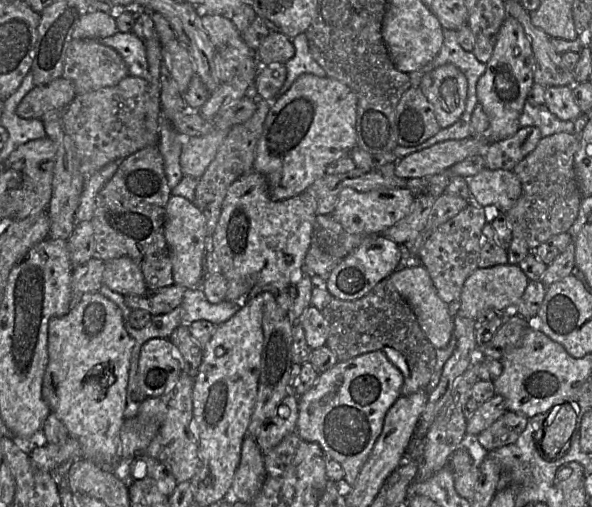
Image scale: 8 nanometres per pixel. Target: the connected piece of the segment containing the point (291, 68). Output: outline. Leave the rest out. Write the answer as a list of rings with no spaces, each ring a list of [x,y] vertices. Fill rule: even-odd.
[[[299,34],[292,39],[292,42],[295,47],[295,55],[285,63],[287,77],[283,87],[277,95],[267,100],[270,103],[270,107],[273,106],[278,97],[290,89],[300,75],[313,74],[318,77],[327,77],[326,71],[317,63],[310,52],[306,34]]]

